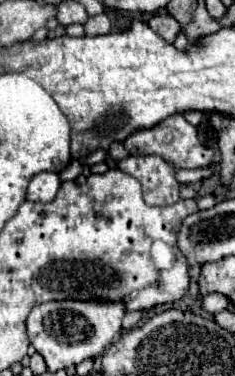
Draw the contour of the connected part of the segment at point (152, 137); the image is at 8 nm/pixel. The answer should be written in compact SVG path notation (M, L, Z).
M175 113L155 127L133 131L123 145L131 155L159 155L179 169L197 169L213 163L213 149L207 149L199 143L197 129L183 117L183 113Z

